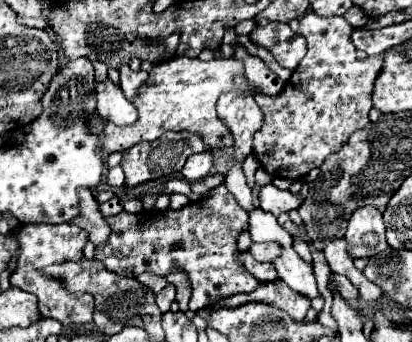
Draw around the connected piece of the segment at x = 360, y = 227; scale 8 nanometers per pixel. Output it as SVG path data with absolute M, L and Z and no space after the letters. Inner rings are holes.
M371 205L355 209L345 231L345 241L347 253L353 259L371 257L379 251L385 251L389 245L385 241L383 215Z

